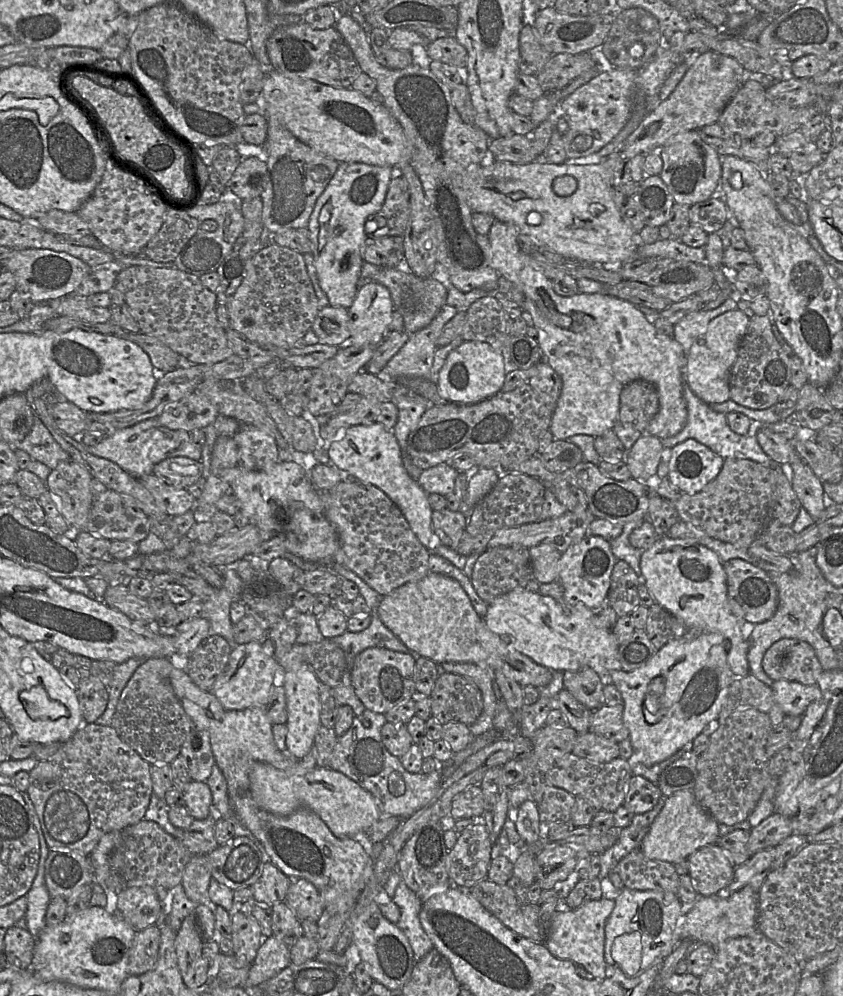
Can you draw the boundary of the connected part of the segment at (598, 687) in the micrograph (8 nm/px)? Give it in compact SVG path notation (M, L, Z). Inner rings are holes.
M589 667L564 672L564 688L592 711L603 705L604 685L604 678Z

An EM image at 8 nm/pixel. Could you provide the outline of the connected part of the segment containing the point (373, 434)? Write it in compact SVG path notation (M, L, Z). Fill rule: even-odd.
M378 422L351 426L332 440L328 448L328 456L339 469L348 472L358 481L383 491L401 510L422 545L430 552L434 550L436 541L431 521L433 509L429 504L428 494L418 481L413 480L407 473L393 431Z

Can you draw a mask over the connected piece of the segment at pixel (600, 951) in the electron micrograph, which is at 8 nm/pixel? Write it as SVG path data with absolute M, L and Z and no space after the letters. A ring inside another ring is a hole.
M601 898L590 901L576 909L557 910L546 924L547 936L544 942L550 953L560 959L572 961L583 967L596 979L606 977L605 925L615 907L615 899Z

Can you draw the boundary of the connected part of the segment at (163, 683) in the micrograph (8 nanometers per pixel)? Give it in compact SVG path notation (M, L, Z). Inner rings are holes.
M167 658L143 659L121 693L111 725L150 765L170 764L193 729L169 680L173 668Z

